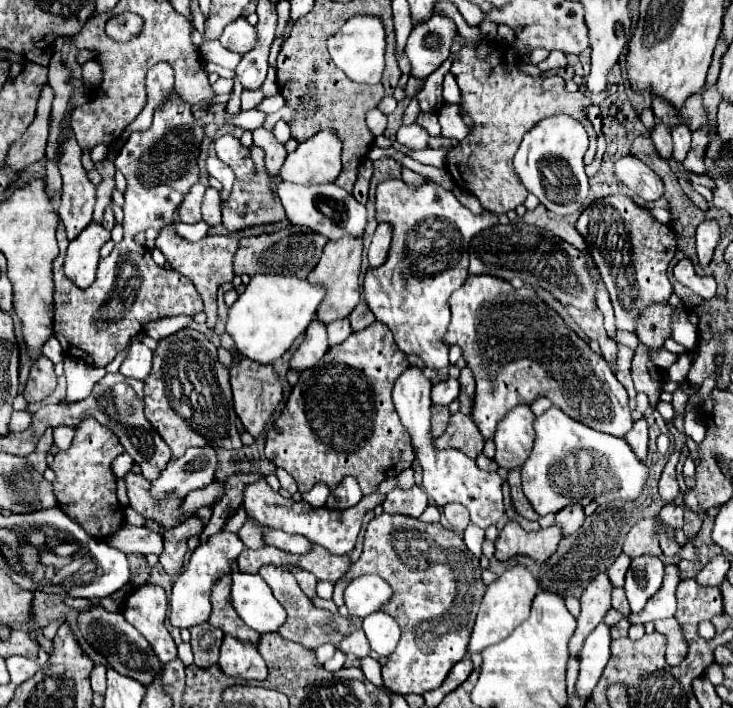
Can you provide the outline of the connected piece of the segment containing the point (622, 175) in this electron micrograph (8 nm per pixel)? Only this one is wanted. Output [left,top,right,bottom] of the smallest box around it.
[616,155,664,201]

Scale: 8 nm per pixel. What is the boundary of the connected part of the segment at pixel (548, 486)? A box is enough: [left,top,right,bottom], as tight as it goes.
[520,407,648,515]

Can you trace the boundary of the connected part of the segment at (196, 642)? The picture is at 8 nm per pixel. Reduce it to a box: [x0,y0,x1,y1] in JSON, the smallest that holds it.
[190,623,224,667]

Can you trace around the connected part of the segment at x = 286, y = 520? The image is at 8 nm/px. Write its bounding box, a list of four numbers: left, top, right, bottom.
[244,481,386,555]

